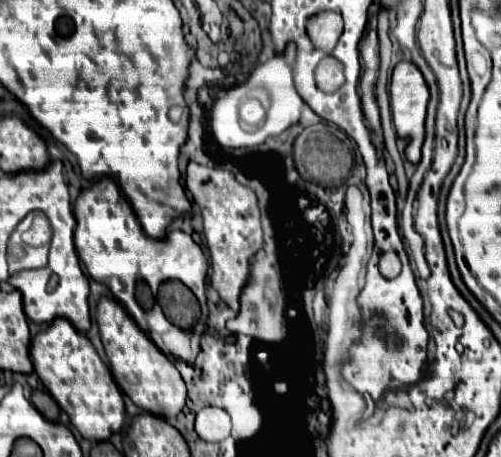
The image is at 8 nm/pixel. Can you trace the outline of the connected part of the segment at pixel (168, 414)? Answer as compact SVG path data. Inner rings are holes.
M101 298L97 306L97 324L109 360L109 370L117 386L141 410L161 418L175 418L185 406L187 388L173 362L161 350L157 350L157 346L139 330L139 326L115 300Z

